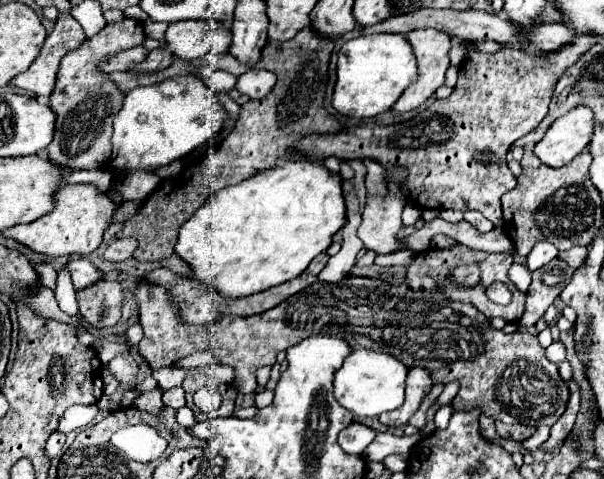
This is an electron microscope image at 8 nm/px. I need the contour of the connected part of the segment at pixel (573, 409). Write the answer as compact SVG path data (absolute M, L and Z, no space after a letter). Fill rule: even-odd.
M575 381L569 383L569 389L571 389L571 397L569 397L569 403L567 403L567 411L561 415L561 419L551 427L551 437L541 445L541 451L547 451L551 453L557 445L565 443L567 435L571 433L573 429L573 423L575 423L575 417L579 413L579 403L581 403L581 397L579 397L579 387Z

